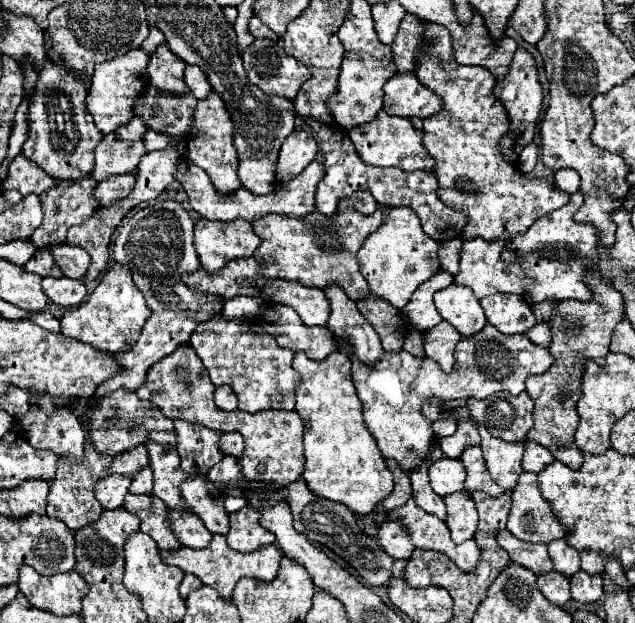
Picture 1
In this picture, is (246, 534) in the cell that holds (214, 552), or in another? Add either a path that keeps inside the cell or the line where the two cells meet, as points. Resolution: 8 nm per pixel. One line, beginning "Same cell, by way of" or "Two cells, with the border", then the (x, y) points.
Two cells, with the border (227, 535), (228, 546), (243, 553), (253, 552), (265, 545), (276, 544)

